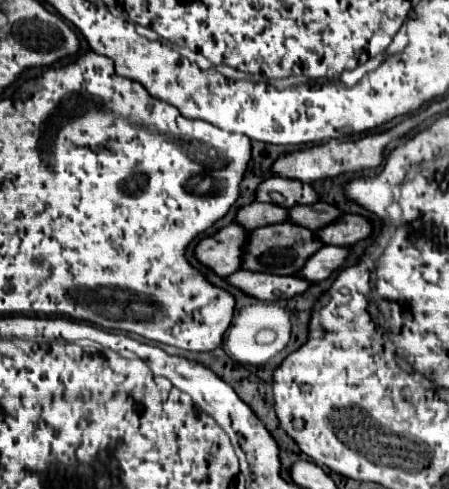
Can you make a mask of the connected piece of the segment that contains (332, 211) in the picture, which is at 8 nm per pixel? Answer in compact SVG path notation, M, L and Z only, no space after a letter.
M312 203L312 205L296 205L292 209L288 209L288 221L308 227L310 231L318 231L320 227L332 223L334 219L338 219L342 213L330 205L330 203Z

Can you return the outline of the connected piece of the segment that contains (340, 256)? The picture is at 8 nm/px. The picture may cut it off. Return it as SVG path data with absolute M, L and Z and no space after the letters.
M324 245L320 247L306 263L304 267L296 273L296 277L306 279L310 283L318 283L330 277L332 271L340 269L340 265L344 263L348 251L344 247L334 247L334 245Z

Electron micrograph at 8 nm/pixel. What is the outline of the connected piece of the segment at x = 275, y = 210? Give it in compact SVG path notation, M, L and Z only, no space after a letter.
M250 203L238 209L234 223L246 227L246 231L252 231L254 227L282 223L284 215L286 215L286 209L276 207L274 203Z

